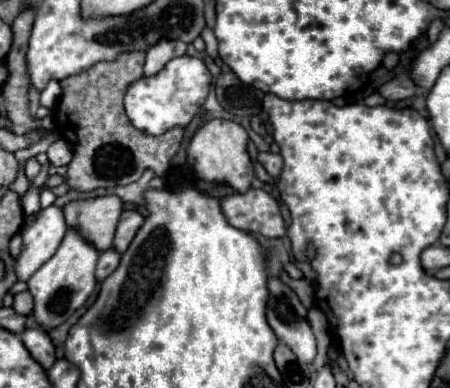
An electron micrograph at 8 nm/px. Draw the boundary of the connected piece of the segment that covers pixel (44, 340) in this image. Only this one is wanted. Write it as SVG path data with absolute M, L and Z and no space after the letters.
M33 328L33 330L25 330L21 334L21 340L25 344L25 348L29 350L29 354L33 356L35 362L39 362L45 370L49 370L55 364L55 348L53 342L47 334L43 334L43 330Z

